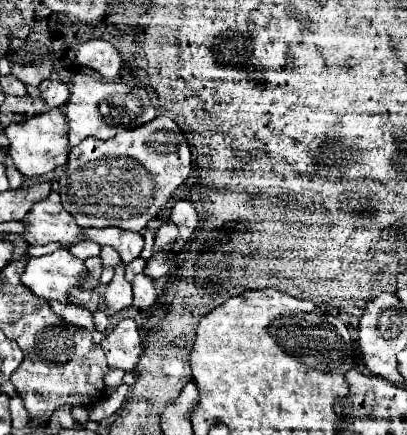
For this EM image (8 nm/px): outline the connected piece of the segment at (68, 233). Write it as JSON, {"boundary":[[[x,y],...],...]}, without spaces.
{"boundary":[[[55,191],[49,193],[43,201],[35,203],[25,215],[23,223],[27,225],[23,231],[23,239],[27,245],[47,245],[49,241],[57,241],[63,245],[73,245],[81,241],[81,227],[63,211],[61,199]]]}

